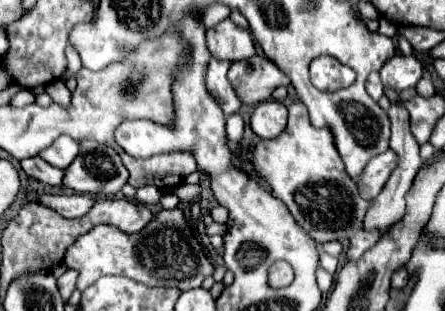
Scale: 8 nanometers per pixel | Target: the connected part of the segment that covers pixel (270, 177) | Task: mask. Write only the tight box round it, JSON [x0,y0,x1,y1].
[252,102,378,260]

